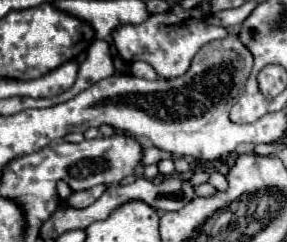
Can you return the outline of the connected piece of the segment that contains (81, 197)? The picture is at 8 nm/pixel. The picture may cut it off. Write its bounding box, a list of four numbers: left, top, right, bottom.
[64,185,106,209]

